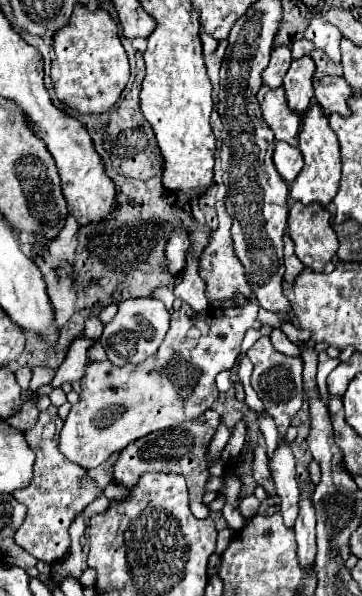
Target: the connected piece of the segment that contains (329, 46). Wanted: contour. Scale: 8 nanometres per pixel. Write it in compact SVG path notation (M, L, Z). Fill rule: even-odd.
M316 17L306 29L306 39L310 39L316 49L324 51L334 63L340 63L340 41L342 33L326 21L326 17Z

